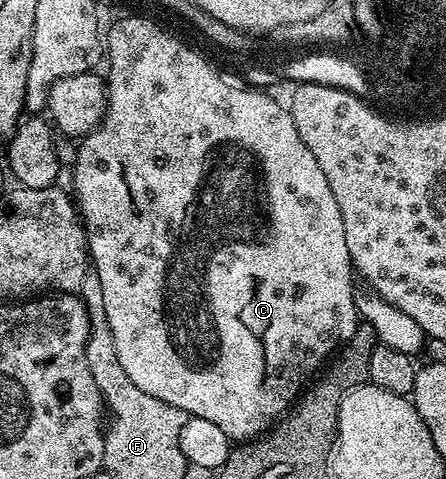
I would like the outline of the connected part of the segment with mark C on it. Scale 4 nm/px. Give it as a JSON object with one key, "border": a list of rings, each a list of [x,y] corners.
{"border":[[[124,17],[121,21],[113,23],[112,30],[108,33],[106,88],[108,105],[104,109],[104,118],[100,120],[95,129],[89,131],[79,142],[80,150],[76,153],[76,166],[72,169],[72,181],[76,184],[74,200],[86,226],[90,265],[94,270],[95,280],[102,287],[102,307],[106,307],[106,323],[110,323],[110,331],[114,335],[114,351],[118,351],[118,363],[122,363],[122,371],[126,371],[126,375],[130,375],[134,384],[141,391],[146,391],[146,395],[154,395],[154,399],[162,399],[162,403],[170,403],[170,407],[178,407],[189,417],[210,419],[210,423],[222,427],[229,442],[244,443],[249,439],[259,438],[269,426],[279,422],[293,408],[294,402],[301,396],[305,386],[317,376],[321,366],[339,350],[340,346],[350,339],[350,335],[354,335],[358,324],[356,293],[354,288],[352,289],[354,270],[350,251],[346,247],[346,231],[342,223],[342,211],[338,207],[338,199],[334,199],[334,191],[330,191],[330,183],[326,179],[326,175],[322,175],[322,167],[318,167],[318,159],[314,159],[310,147],[306,147],[306,143],[302,143],[302,135],[298,135],[298,127],[294,127],[292,114],[285,106],[283,109],[274,98],[267,97],[266,94],[268,93],[259,88],[243,87],[244,89],[239,89],[238,86],[231,85],[206,58],[199,57],[190,46],[183,45],[176,37],[171,37],[162,26],[155,25],[148,17]]]}

